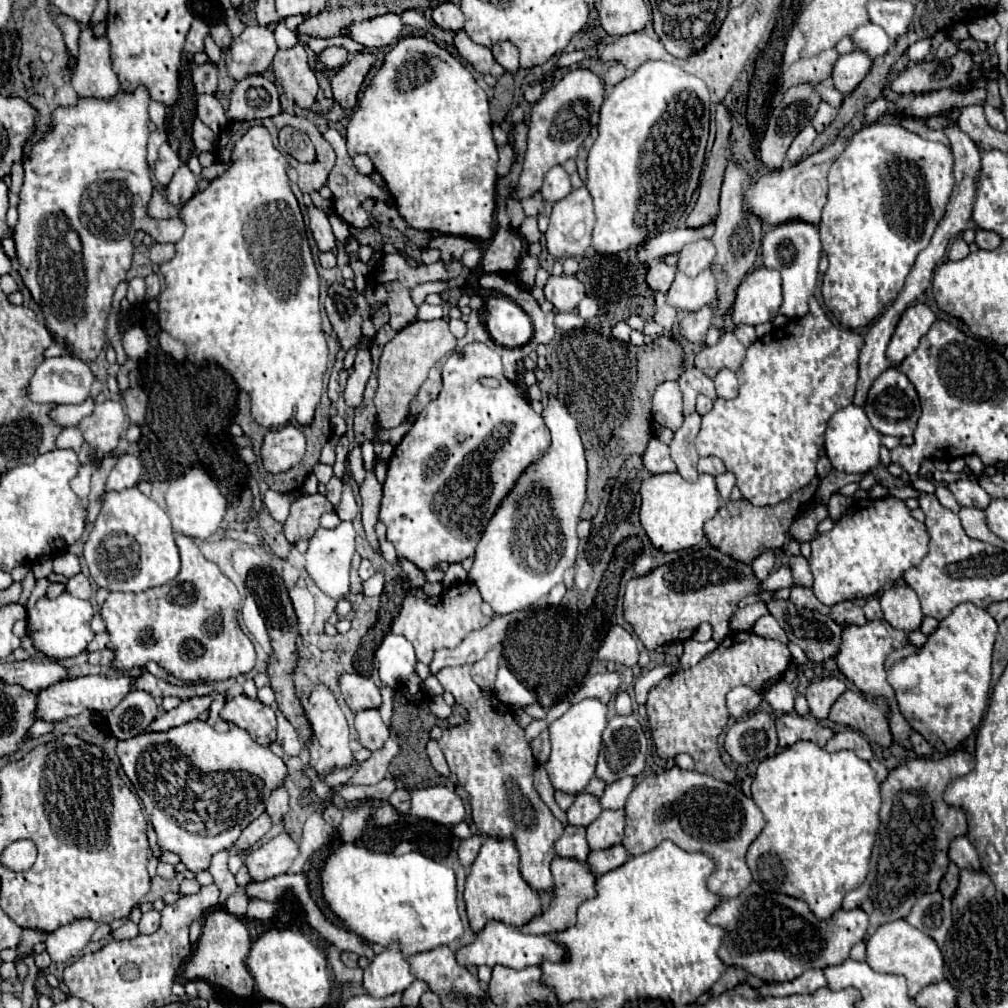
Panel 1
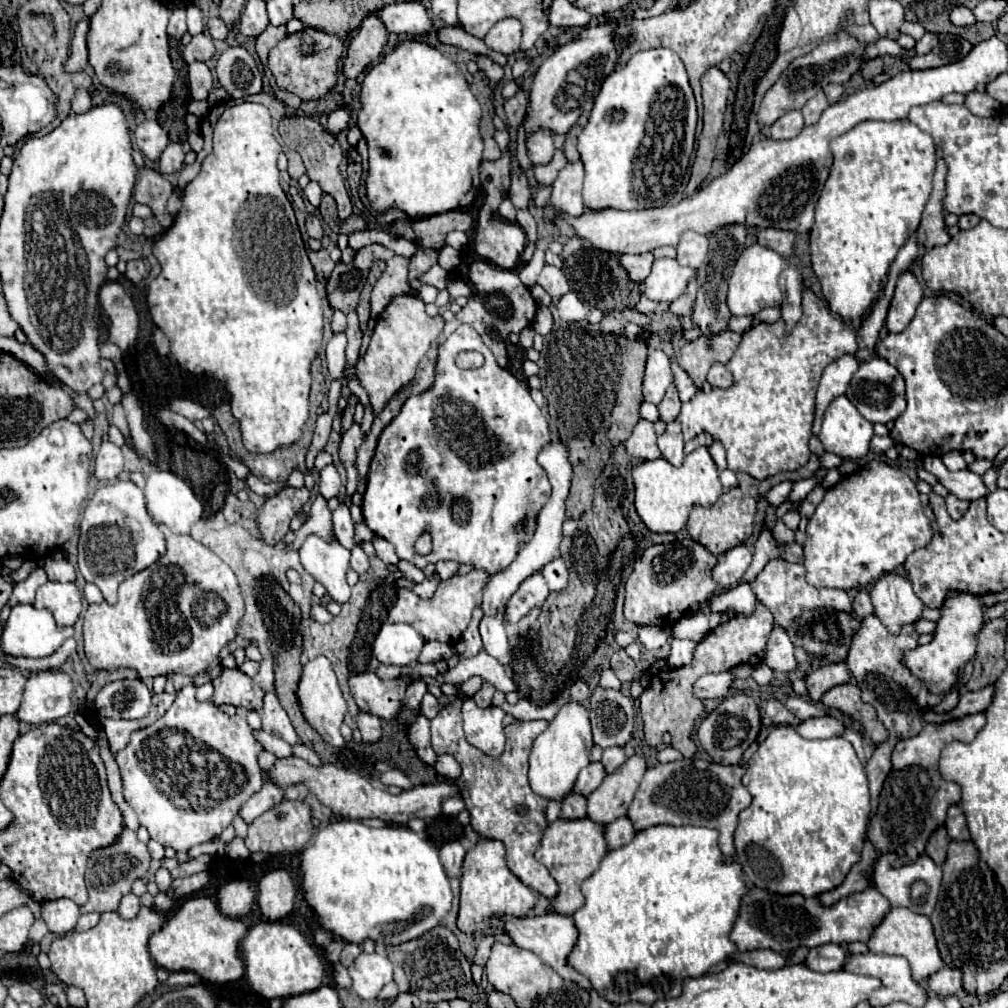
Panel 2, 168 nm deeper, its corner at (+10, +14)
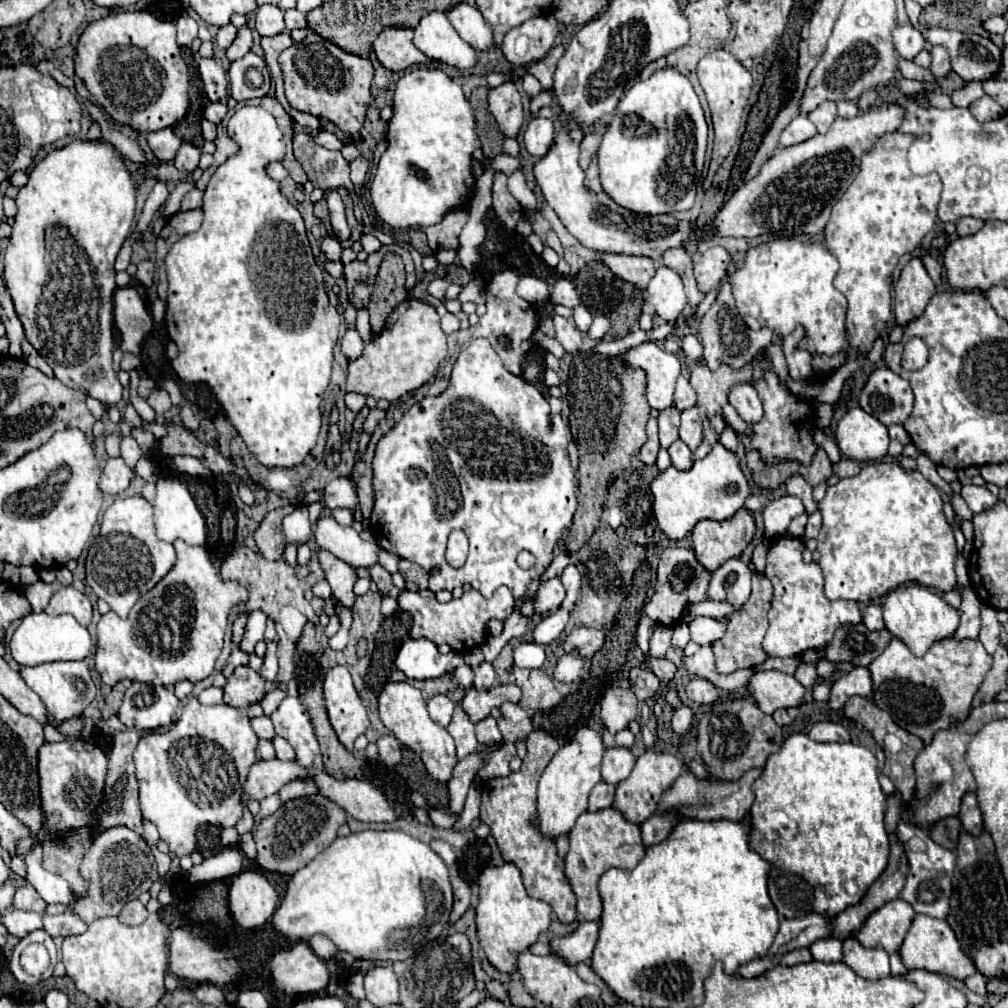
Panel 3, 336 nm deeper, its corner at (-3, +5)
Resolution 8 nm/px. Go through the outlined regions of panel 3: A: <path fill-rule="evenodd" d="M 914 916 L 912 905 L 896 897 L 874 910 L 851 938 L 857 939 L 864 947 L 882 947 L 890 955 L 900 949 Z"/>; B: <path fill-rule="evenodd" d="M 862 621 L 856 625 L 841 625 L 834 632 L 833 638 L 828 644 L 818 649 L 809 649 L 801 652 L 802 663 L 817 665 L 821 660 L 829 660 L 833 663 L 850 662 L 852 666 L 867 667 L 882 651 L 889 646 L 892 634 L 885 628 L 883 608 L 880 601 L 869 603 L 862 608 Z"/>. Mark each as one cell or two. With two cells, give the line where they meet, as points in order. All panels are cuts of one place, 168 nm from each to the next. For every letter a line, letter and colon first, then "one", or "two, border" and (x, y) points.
A: one
B: two, border (861, 623), (869, 630), (877, 630), (884, 627)

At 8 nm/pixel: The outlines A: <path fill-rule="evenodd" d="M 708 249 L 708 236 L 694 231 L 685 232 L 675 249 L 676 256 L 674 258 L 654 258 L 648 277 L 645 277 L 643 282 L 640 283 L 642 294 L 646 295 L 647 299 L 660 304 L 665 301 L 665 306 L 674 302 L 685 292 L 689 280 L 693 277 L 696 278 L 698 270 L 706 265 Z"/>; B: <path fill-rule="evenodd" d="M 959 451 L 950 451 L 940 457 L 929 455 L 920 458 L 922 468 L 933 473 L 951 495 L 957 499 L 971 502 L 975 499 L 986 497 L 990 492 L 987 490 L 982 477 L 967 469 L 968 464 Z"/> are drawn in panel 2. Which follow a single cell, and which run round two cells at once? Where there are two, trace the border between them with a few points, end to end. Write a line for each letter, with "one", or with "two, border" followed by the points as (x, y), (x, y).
A: two, border (675, 257), (680, 264), (689, 266), (697, 272)
B: two, border (941, 458), (941, 461), (949, 469), (961, 470), (966, 468)

